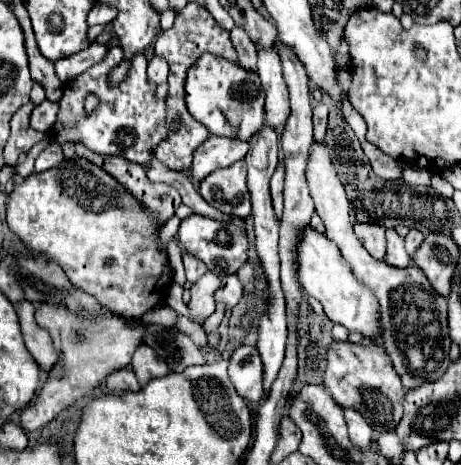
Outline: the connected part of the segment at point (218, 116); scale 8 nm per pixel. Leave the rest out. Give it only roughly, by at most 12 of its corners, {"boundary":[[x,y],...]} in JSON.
{"boundary":[[203,54],[187,74],[191,116],[215,136],[265,126],[255,70]]}

